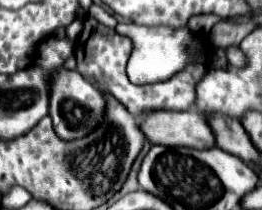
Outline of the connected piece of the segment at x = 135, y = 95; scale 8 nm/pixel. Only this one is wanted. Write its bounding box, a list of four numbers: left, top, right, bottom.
[75,17,209,119]

